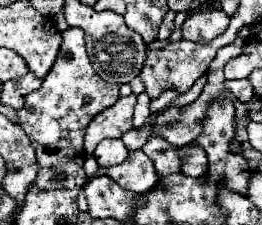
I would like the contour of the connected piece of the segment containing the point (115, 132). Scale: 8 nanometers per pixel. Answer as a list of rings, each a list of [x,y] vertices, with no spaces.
[[[130,94],[120,98],[112,108],[106,108],[92,120],[88,132],[84,136],[84,150],[86,154],[94,154],[96,146],[106,138],[122,138],[126,130],[132,128],[132,110],[136,104],[136,96]]]

